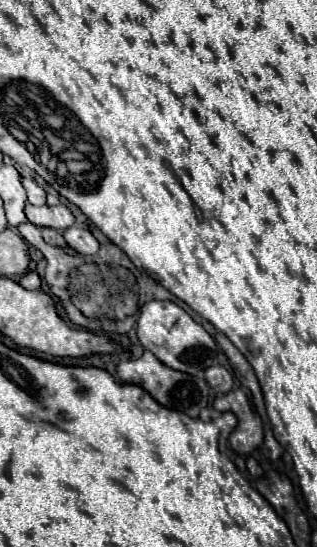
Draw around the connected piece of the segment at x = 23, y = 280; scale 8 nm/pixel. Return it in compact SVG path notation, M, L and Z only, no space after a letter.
M29 271L27 275L19 277L19 279L17 279L17 283L19 283L21 287L29 289L29 291L35 291L35 289L39 289L39 285L41 285L41 281L39 281L39 275L37 275L35 271Z

